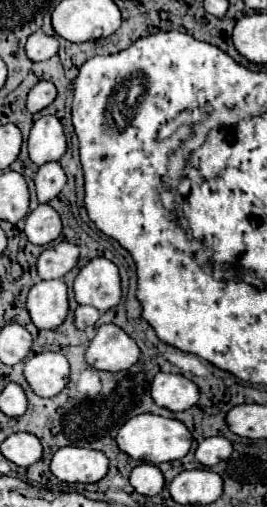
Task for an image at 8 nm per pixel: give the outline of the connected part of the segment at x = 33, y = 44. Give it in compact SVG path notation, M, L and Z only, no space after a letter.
M38 30L36 34L32 34L26 42L26 54L30 60L40 62L40 60L48 60L58 52L58 40L54 36L44 34L42 30Z

